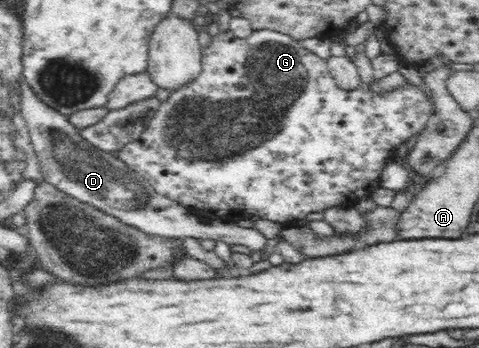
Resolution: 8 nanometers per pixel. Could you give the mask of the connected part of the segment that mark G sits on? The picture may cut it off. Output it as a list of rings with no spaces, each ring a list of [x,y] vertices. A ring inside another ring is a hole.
[[[223,29],[217,36],[212,36],[211,43],[202,48],[202,53],[200,73],[187,84],[172,91],[159,106],[159,110],[151,118],[145,130],[138,134],[133,142],[119,149],[116,157],[133,172],[141,174],[145,181],[154,188],[157,195],[177,202],[184,207],[185,211],[195,210],[195,208],[207,210],[211,216],[215,214],[215,220],[219,220],[219,216],[229,216],[229,214],[233,216],[253,214],[253,216],[259,216],[259,219],[285,224],[285,222],[295,222],[295,220],[304,221],[310,213],[324,212],[340,204],[345,206],[345,202],[349,200],[367,198],[379,186],[383,168],[387,162],[396,157],[397,148],[405,142],[412,143],[415,137],[419,136],[421,130],[427,126],[434,109],[434,104],[427,98],[423,89],[410,82],[388,91],[384,90],[381,94],[370,89],[365,90],[360,86],[341,89],[329,72],[324,58],[305,48],[301,41],[274,30],[254,30],[253,34],[247,38],[239,38],[229,29]]]

